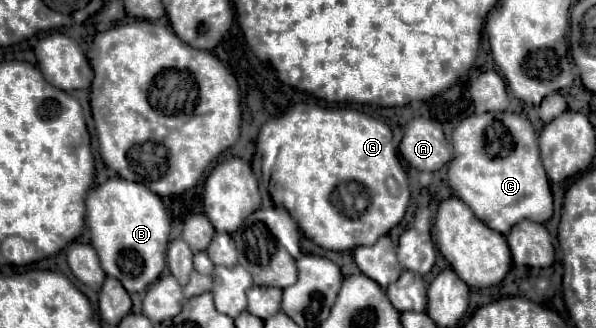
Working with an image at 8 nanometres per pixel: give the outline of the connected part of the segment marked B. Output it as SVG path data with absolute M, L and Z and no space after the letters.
M121 177L107 179L87 193L85 221L91 233L91 245L107 277L119 279L129 293L141 293L159 279L165 269L171 219L157 193L137 181L123 181Z

